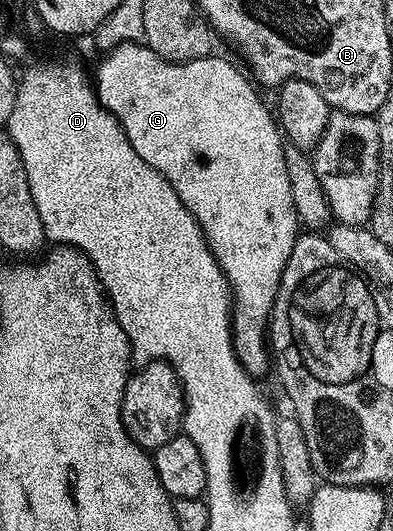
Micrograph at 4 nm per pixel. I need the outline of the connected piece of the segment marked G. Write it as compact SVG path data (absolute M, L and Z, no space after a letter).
M136 43L134 45L118 45L116 49L110 50L104 57L107 58L96 67L95 73L93 72L95 94L99 96L103 108L110 111L122 123L129 143L133 143L133 151L137 151L137 155L141 155L141 159L145 159L145 163L149 163L149 167L161 171L161 175L165 175L165 179L169 179L169 183L173 187L173 191L177 191L181 203L185 203L185 207L193 215L193 219L197 219L197 223L203 232L203 238L207 240L207 246L213 251L225 279L231 285L233 298L231 338L235 344L237 359L248 373L260 375L259 373L269 369L269 349L268 346L267 349L263 346L263 336L266 338L269 333L269 318L271 309L275 306L277 287L281 283L285 263L289 263L289 255L293 251L295 238L300 236L301 233L301 222L293 207L293 191L289 189L289 171L285 171L285 155L283 154L285 138L276 118L273 116L272 110L271 113L267 110L266 103L255 94L254 87L256 88L256 86L249 79L249 82L247 82L243 75L244 70L242 68L239 70L237 66L230 65L225 58L218 57L218 55L212 55L205 59L193 59L192 61L166 61L161 59L161 55L157 55L146 43Z

